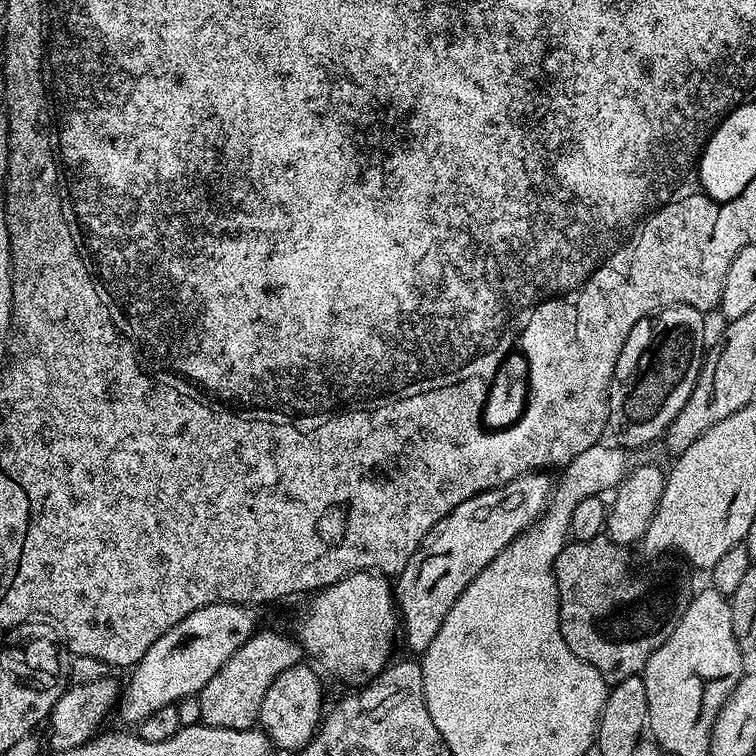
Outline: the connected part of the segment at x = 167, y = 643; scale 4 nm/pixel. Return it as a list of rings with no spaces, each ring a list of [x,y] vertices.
[[[207,604],[186,614],[178,626],[166,629],[131,669],[132,677],[128,684],[126,680],[120,693],[118,716],[120,712],[128,726],[135,726],[146,714],[199,694],[206,682],[226,666],[234,650],[256,635],[256,612],[255,607],[246,604]]]

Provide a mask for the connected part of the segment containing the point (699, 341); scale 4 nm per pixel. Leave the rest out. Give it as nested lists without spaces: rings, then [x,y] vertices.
[[[676,304],[672,308],[663,309],[658,319],[660,333],[657,334],[656,341],[641,354],[640,365],[632,380],[625,384],[617,383],[608,393],[607,431],[610,436],[612,432],[611,439],[619,447],[629,450],[637,450],[643,444],[667,433],[675,416],[690,398],[705,360],[705,313],[688,304]]]

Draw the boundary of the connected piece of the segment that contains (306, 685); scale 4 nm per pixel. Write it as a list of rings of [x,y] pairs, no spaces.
[[[301,662],[290,666],[290,670],[282,670],[282,674],[278,674],[274,682],[270,682],[270,690],[266,690],[266,698],[262,698],[258,721],[264,735],[275,747],[277,744],[292,754],[299,753],[315,736],[326,708],[324,688],[320,685],[321,673],[311,663],[307,663]]]

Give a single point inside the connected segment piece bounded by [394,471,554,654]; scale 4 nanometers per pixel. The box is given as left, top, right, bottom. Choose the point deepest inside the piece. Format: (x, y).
(461, 545)

